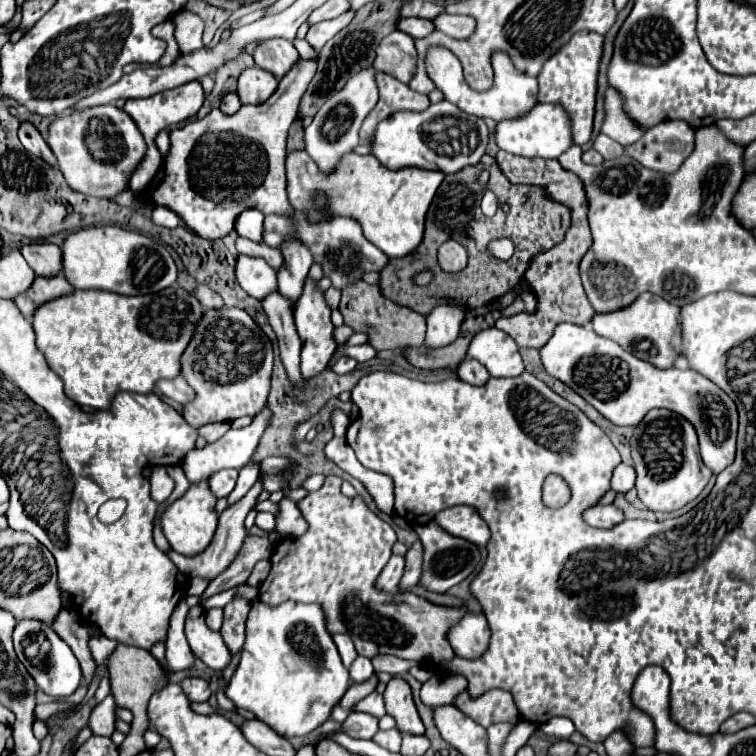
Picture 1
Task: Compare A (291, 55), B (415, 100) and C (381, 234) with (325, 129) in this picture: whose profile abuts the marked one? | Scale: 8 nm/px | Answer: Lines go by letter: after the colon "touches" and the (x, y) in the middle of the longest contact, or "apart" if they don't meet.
A: apart
B: touches (372, 108)
C: touches (317, 165)

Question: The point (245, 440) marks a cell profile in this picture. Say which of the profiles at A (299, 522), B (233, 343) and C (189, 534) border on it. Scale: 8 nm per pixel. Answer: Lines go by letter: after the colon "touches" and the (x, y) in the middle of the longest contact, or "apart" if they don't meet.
A: apart
B: touches (259, 411)
C: touches (198, 483)

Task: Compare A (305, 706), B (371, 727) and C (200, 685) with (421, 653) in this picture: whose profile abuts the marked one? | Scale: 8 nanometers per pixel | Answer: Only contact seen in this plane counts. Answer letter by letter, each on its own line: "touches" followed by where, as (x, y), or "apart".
A: touches (301, 602)
B: apart
C: apart

